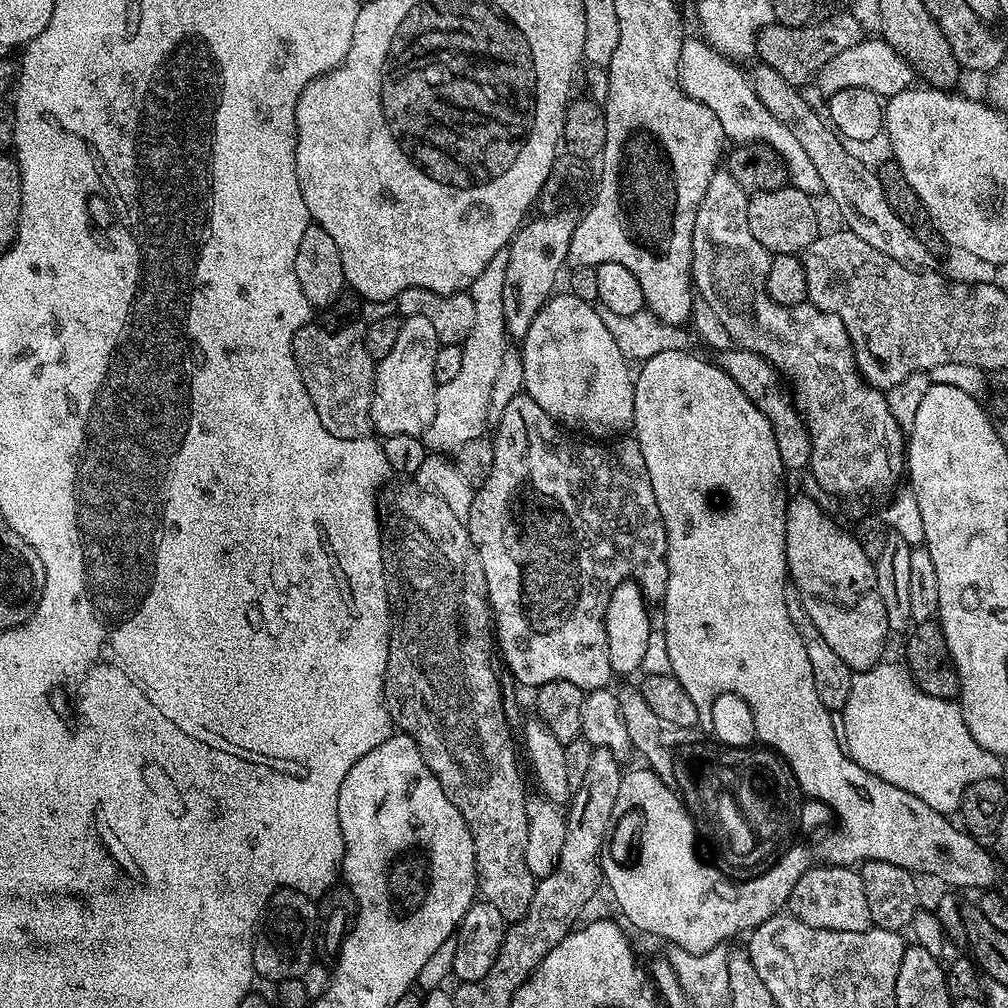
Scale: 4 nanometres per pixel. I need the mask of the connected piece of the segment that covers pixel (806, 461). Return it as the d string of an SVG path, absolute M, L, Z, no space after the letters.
M743 350L731 351L722 353L718 357L718 363L720 367L728 371L730 378L734 378L734 382L738 382L742 394L746 394L746 398L750 398L750 402L754 402L754 406L758 406L758 410L762 410L762 414L766 414L766 418L774 430L774 442L778 442L778 454L782 454L782 466L789 473L796 472L799 468L807 469L812 459L810 434L804 425L804 419L796 411L793 397L789 395L782 383L780 373L766 358L762 358L758 354Z

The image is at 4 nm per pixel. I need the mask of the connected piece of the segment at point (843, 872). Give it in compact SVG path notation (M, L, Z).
M852 866L809 868L806 874L802 874L802 878L798 878L798 886L794 886L786 908L795 920L822 930L864 932L873 927L870 905L866 903L866 889L862 887L859 871Z

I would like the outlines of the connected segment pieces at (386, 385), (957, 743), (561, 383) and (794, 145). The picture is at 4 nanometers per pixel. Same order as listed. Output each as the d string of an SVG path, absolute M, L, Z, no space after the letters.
M406 316L400 321L398 339L386 358L376 366L376 385L372 395L372 426L381 437L394 434L420 436L434 422L437 383L434 378L434 354L441 342L427 318Z
M881 662L865 672L855 673L850 698L846 698L846 706L842 710L843 716L842 743L852 760L858 762L862 770L882 778L882 782L914 794L939 812L955 813L966 786L982 780L994 780L1001 775L1001 757L990 754L990 750L982 750L982 746L974 742L970 730L966 730L959 703L955 699L943 700L921 692L903 663Z
M571 294L553 295L542 306L542 310L530 322L530 330L524 335L518 355L524 367L524 392L557 424L573 433L585 432L588 438L616 438L633 427L634 418L634 372L625 360L614 334L606 330L599 311L593 305L582 302L582 298Z
M707 47L704 52L685 50L678 54L678 82L682 90L690 98L710 106L714 110L714 118L722 126L725 137L729 141L741 144L768 144L771 148L782 142L788 150L802 151L798 138L786 126L786 122L778 122L770 110L762 104L762 98L752 89L752 81L739 63L723 56L718 50Z

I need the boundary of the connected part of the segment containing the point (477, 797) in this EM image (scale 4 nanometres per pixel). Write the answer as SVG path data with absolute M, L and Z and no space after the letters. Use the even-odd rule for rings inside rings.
M400 482L404 484L396 484L385 487L382 495L378 500L378 515L380 517L380 527L378 529L378 539L382 546L382 558L384 559L384 591L386 593L386 604L392 612L396 615L396 621L391 621L390 627L387 629L386 635L388 637L388 661L386 662L386 674L384 675L384 704L388 707L388 717L392 719L393 725L403 735L413 736L416 740L418 750L422 754L422 758L426 762L426 766L430 766L430 770L434 774L434 778L438 778L438 782L442 786L442 790L446 794L446 798L450 798L450 802L454 802L454 806L458 806L458 810L462 814L462 818L466 822L466 826L470 830L470 838L474 838L474 858L476 859L476 887L479 895L482 897L483 903L494 906L502 914L505 922L515 922L520 920L528 912L528 908L532 904L534 898L534 890L536 889L537 877L533 876L530 869L526 866L526 858L524 851L526 850L526 834L528 833L528 814L530 811L530 804L524 801L524 780L520 777L520 764L516 761L516 752L518 756L518 744L512 741L512 732L508 729L510 724L509 717L504 715L504 697L502 695L502 687L500 688L500 680L496 677L496 668L492 665L492 650L494 654L494 621L492 618L491 609L488 607L488 591L486 590L486 574L482 570L482 558L478 558L478 550L474 546L474 542L468 533L468 526L465 521L458 518L458 514L454 514L454 510L450 510L448 503L444 501L440 495L435 491L429 490L427 487L421 486L416 482Z

